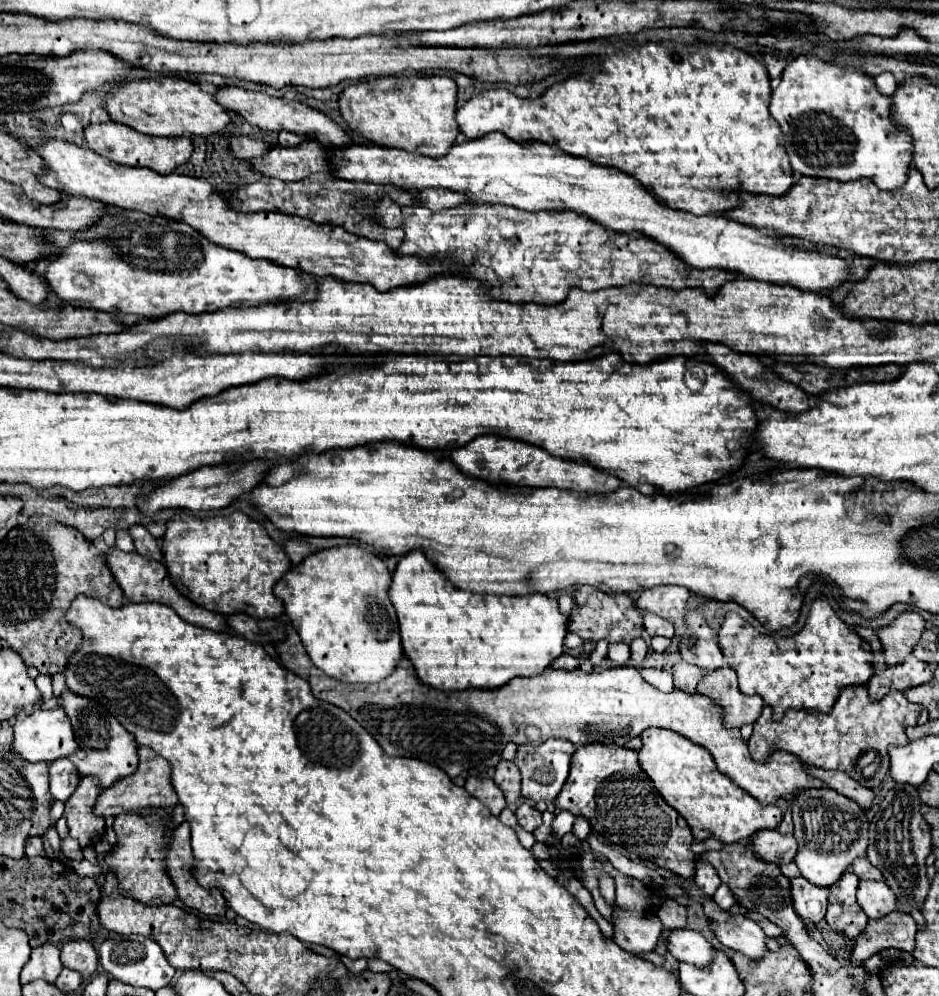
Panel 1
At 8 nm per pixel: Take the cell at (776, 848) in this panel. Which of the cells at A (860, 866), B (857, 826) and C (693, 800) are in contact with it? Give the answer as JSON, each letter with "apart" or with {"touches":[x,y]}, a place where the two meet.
{"A":"apart","B":{"touches":[797,846]},"C":{"touches":[759,830]}}

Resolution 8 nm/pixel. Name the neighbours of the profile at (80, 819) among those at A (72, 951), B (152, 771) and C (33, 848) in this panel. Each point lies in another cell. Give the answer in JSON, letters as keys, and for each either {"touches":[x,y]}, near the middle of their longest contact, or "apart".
{"A":"apart","B":{"touches":[94,806]},"C":"apart"}

